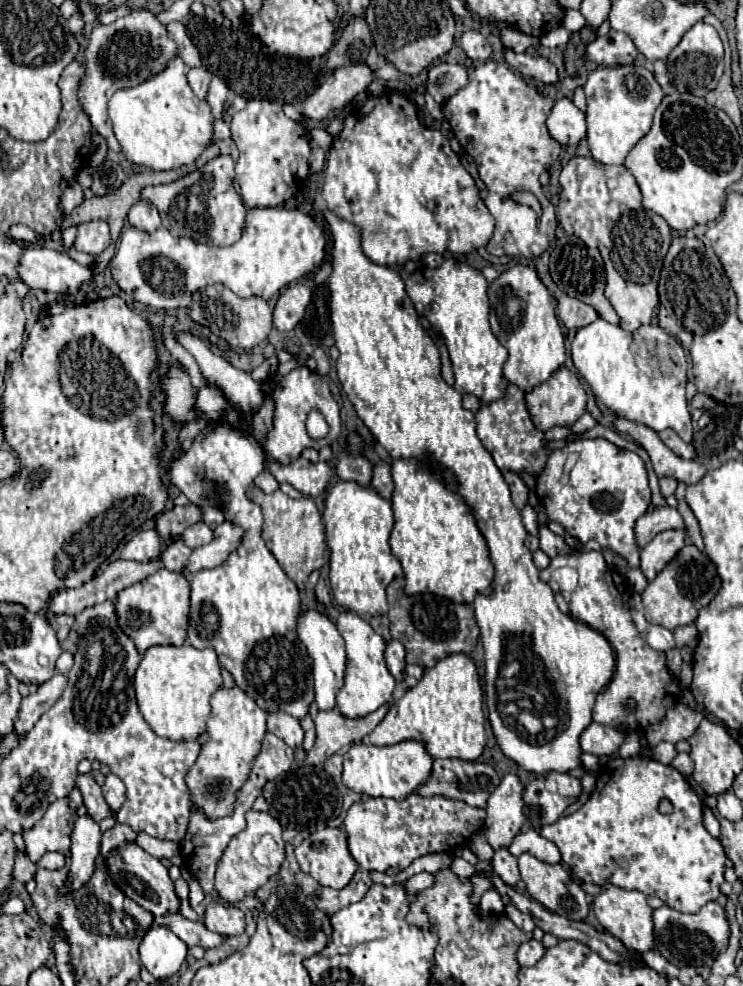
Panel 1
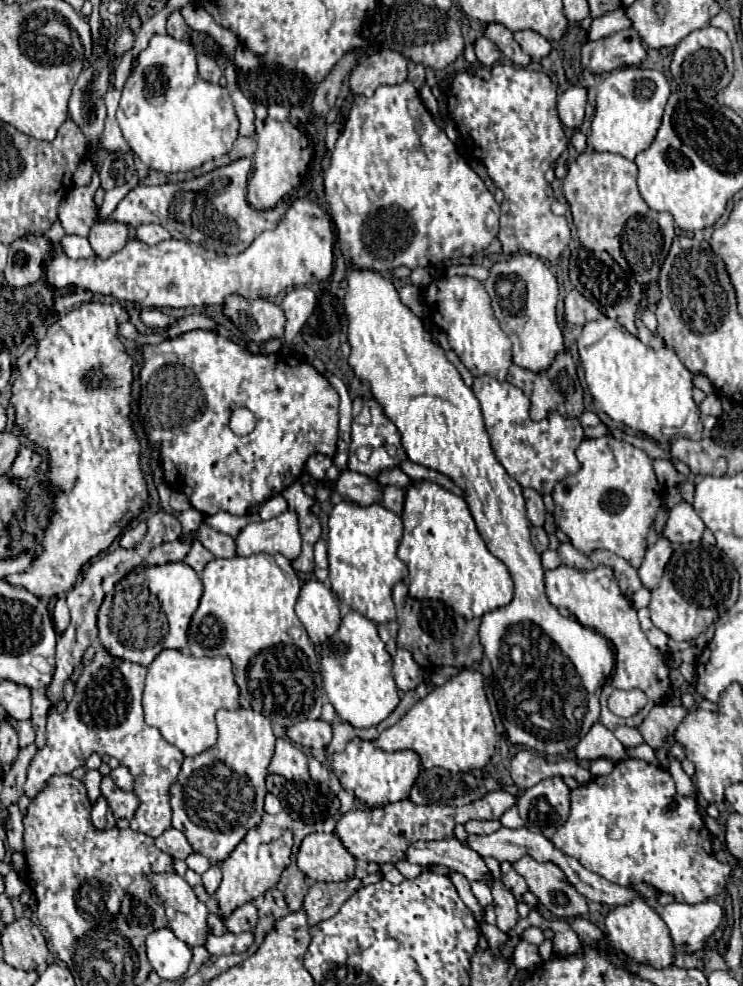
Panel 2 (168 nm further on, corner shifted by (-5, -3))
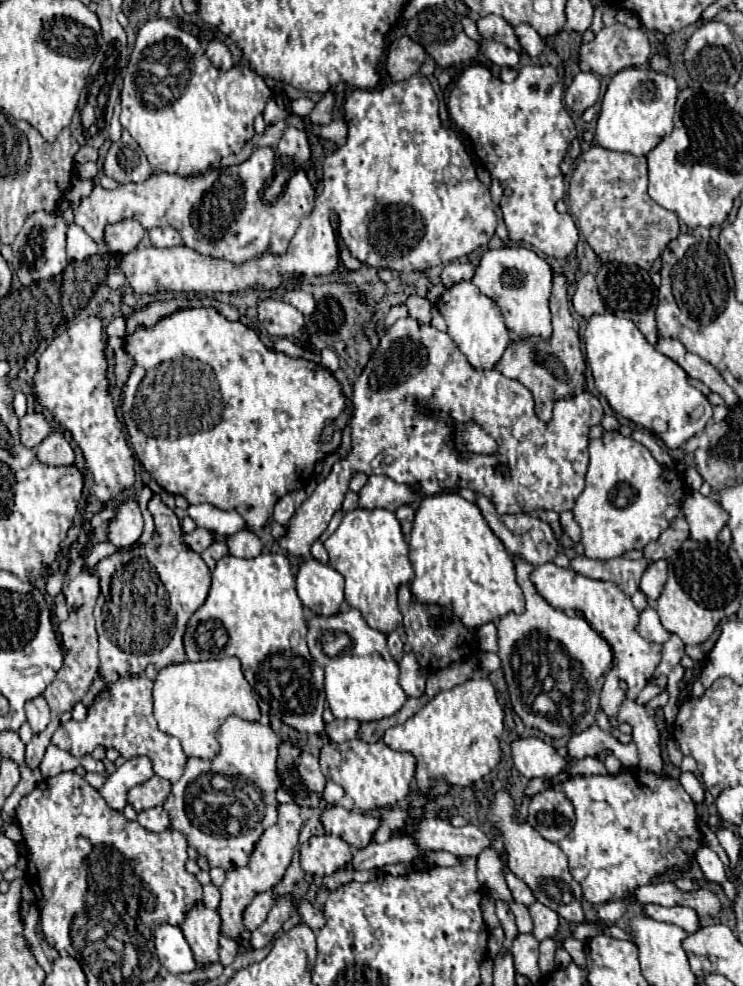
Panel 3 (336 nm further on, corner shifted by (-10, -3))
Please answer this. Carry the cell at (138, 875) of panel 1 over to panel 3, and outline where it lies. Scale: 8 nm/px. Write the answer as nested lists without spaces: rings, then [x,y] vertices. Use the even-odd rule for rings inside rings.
[[[202,902],[194,904],[188,912],[180,930],[190,944],[196,964],[204,966],[218,962],[218,940],[220,940],[220,916],[216,910],[208,910]]]

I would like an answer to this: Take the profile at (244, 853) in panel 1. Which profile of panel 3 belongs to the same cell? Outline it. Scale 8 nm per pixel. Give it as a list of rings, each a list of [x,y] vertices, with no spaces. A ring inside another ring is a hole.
[[[280,804],[278,806],[278,822],[270,828],[264,830],[264,834],[260,836],[248,864],[244,868],[232,868],[226,872],[226,880],[220,886],[220,906],[218,906],[218,914],[222,918],[222,934],[234,940],[240,940],[240,932],[244,930],[242,926],[242,912],[244,908],[254,900],[254,896],[272,890],[284,876],[292,854],[294,854],[294,846],[298,844],[298,822],[300,822],[300,806],[298,804]]]

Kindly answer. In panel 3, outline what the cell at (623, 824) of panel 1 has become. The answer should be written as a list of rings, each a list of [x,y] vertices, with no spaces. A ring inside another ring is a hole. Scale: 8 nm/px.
[[[626,768],[612,776],[574,776],[562,784],[556,784],[554,790],[564,792],[574,804],[576,824],[572,832],[558,842],[558,846],[568,856],[570,872],[580,882],[584,898],[592,904],[620,900],[630,888],[646,884],[648,878],[662,876],[670,868],[682,870],[686,858],[704,844],[698,828],[696,804],[676,778],[658,776],[642,768]]]

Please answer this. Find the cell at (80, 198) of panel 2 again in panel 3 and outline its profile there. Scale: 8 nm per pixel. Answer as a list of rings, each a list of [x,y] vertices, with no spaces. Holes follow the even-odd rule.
[[[256,148],[246,162],[212,170],[206,176],[182,178],[160,172],[152,174],[146,182],[122,184],[116,190],[104,190],[96,184],[92,194],[74,206],[74,222],[82,226],[98,244],[104,242],[102,232],[106,224],[136,218],[146,230],[156,226],[172,226],[180,232],[186,246],[206,256],[224,258],[232,264],[242,264],[262,252],[284,254],[288,242],[300,226],[300,218],[314,206],[314,188],[310,186],[306,172],[296,170],[284,192],[274,202],[266,204],[260,194],[274,174],[274,156],[274,148]]]

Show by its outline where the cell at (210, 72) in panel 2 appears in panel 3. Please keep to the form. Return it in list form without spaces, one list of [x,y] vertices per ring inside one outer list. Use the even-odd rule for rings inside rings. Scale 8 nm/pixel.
[[[210,42],[206,48],[206,56],[208,60],[218,68],[218,70],[230,70],[232,68],[232,54],[228,52],[228,48],[222,42]]]

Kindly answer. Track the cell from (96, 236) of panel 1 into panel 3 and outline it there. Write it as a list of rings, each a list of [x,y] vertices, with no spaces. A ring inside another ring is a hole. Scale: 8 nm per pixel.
[[[122,220],[116,224],[108,224],[104,228],[104,244],[112,254],[126,254],[132,252],[144,236],[144,228],[138,220]]]

